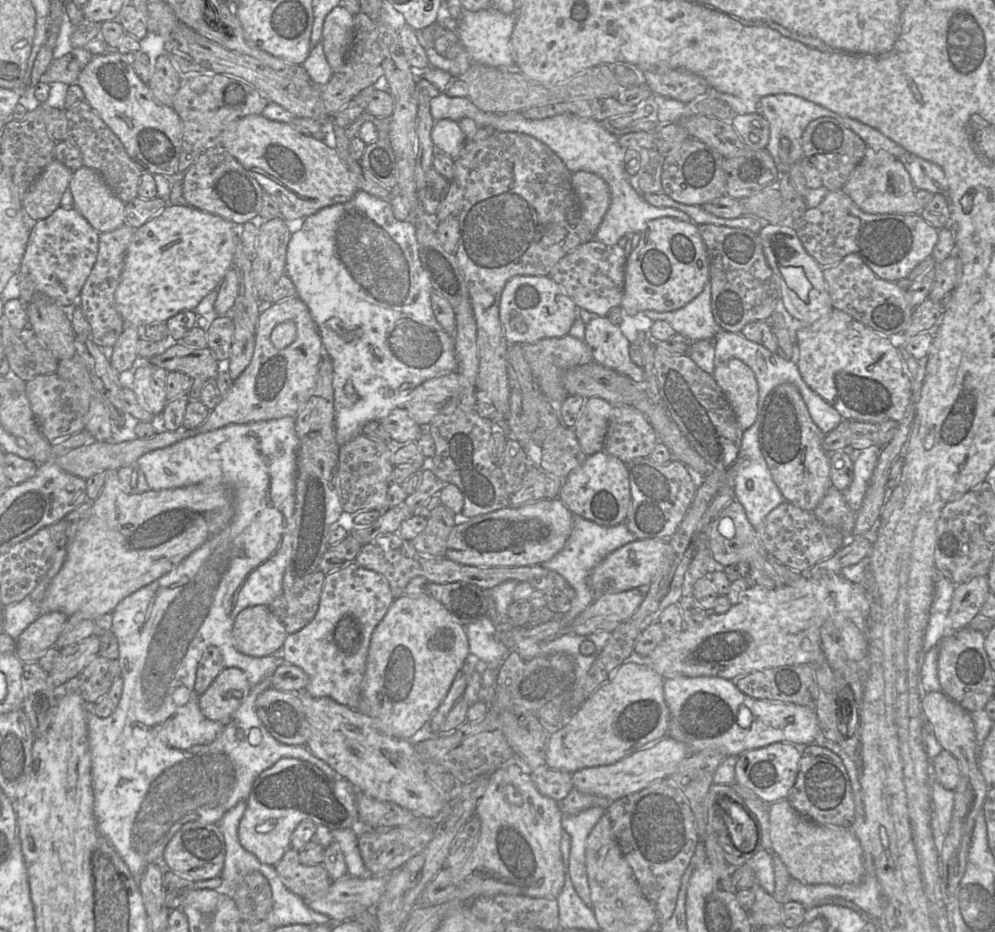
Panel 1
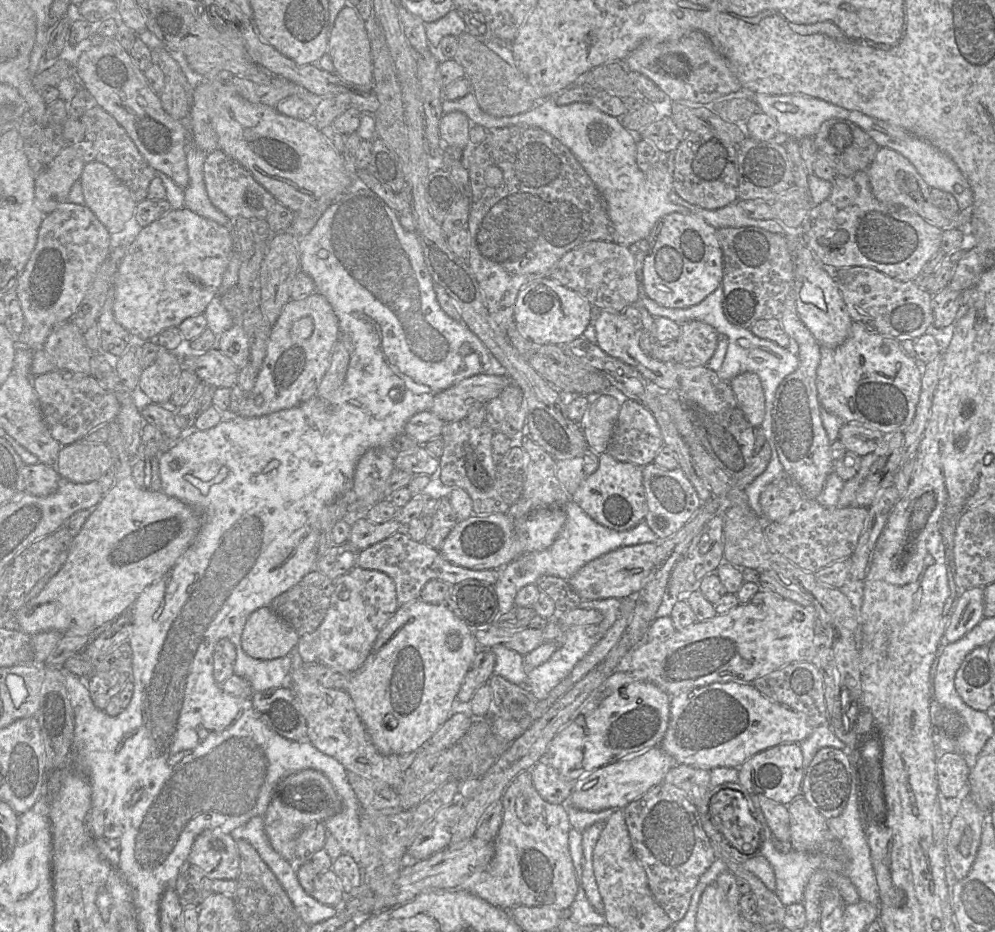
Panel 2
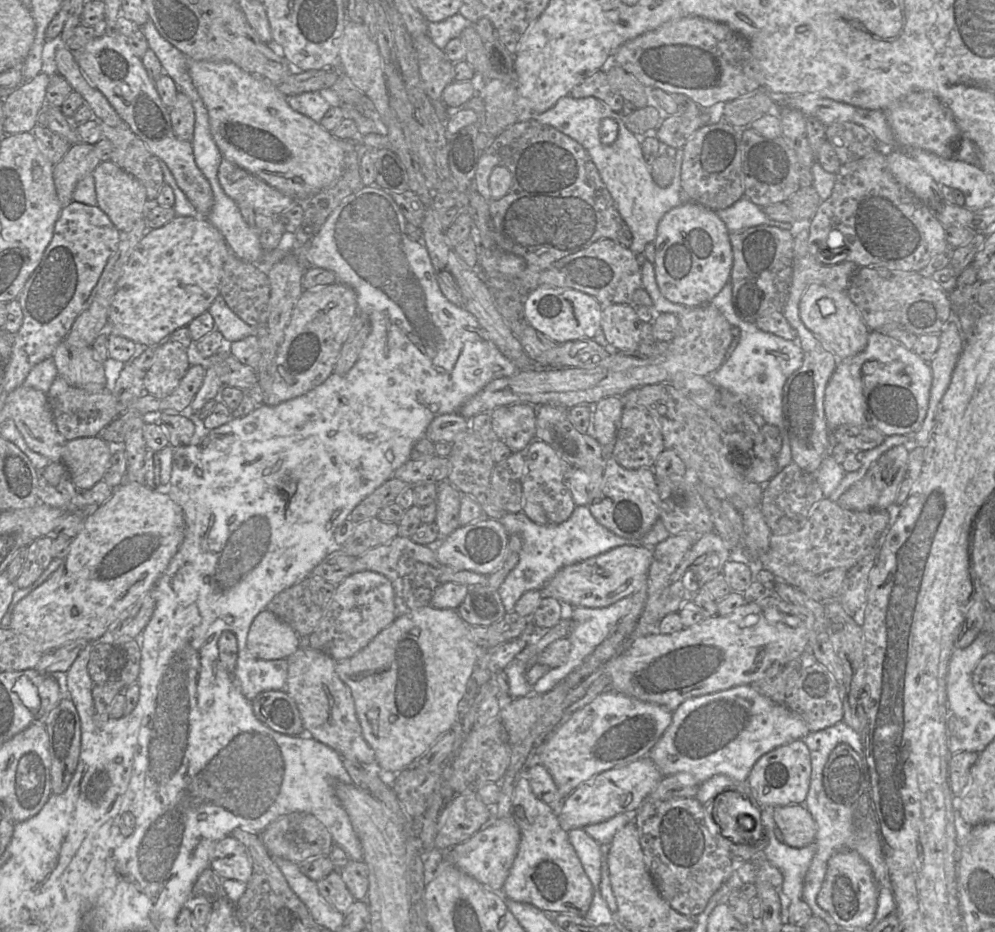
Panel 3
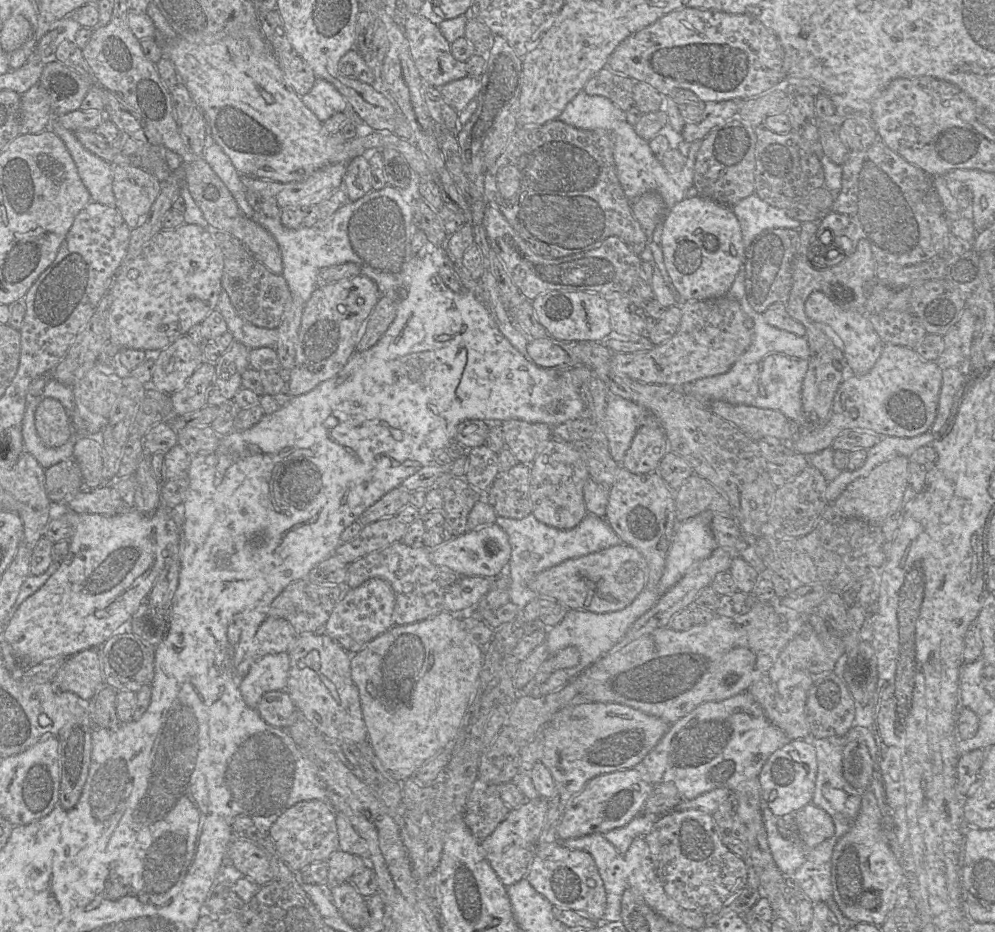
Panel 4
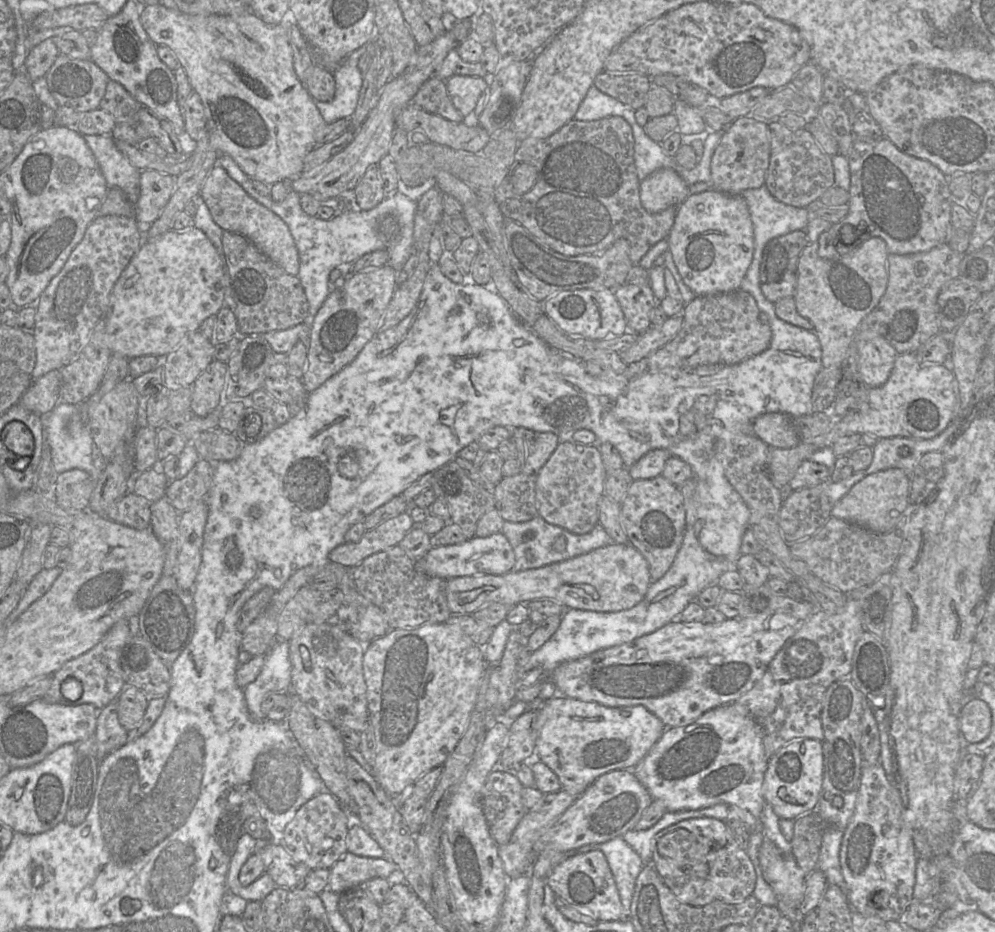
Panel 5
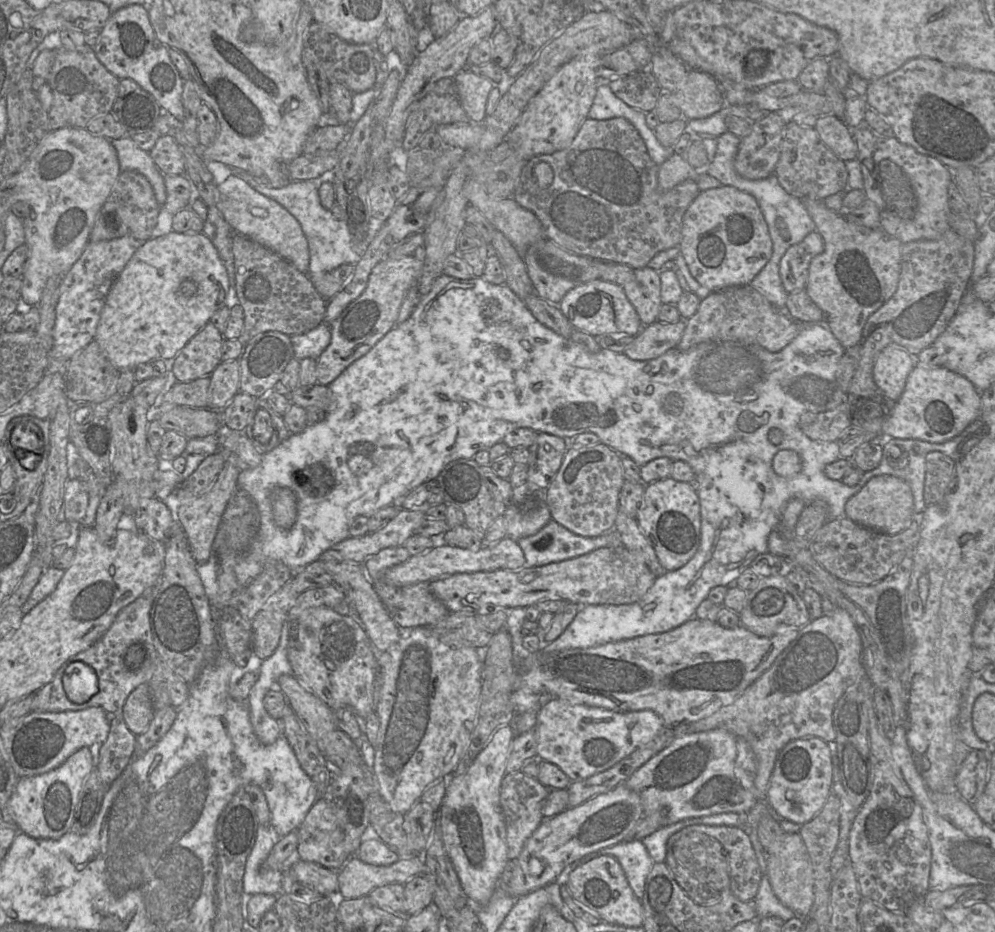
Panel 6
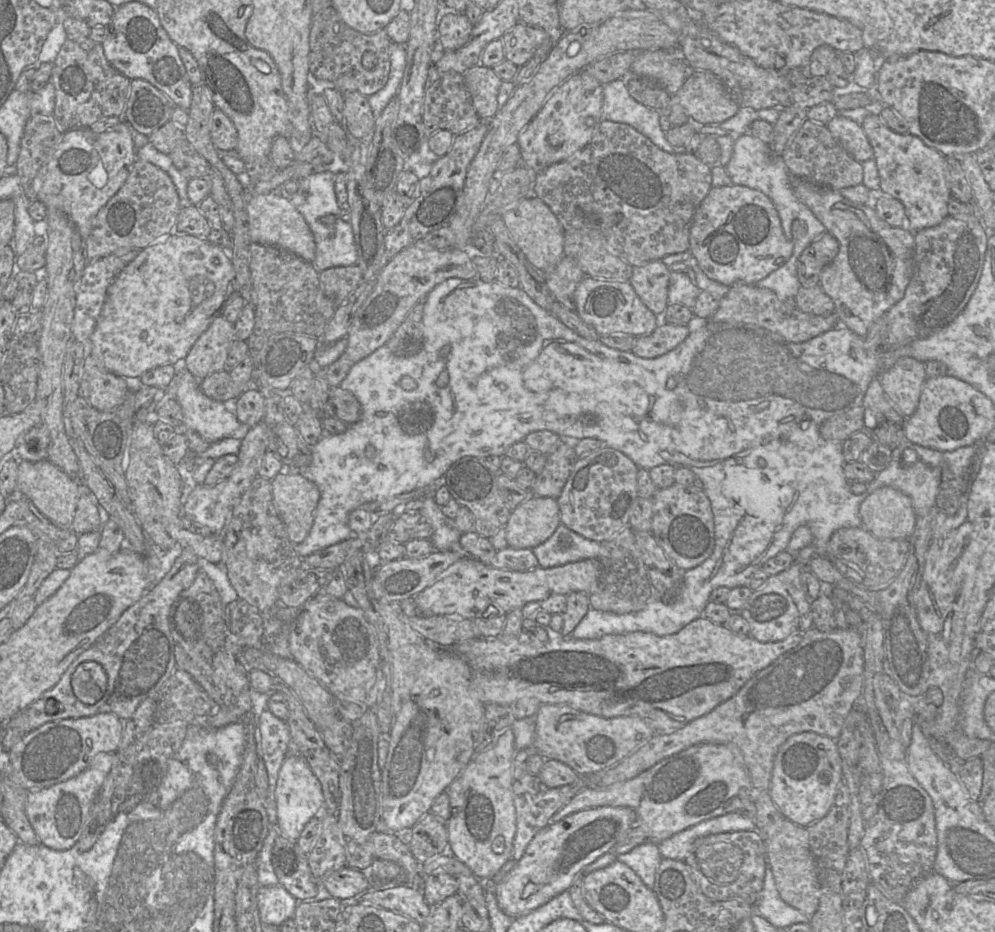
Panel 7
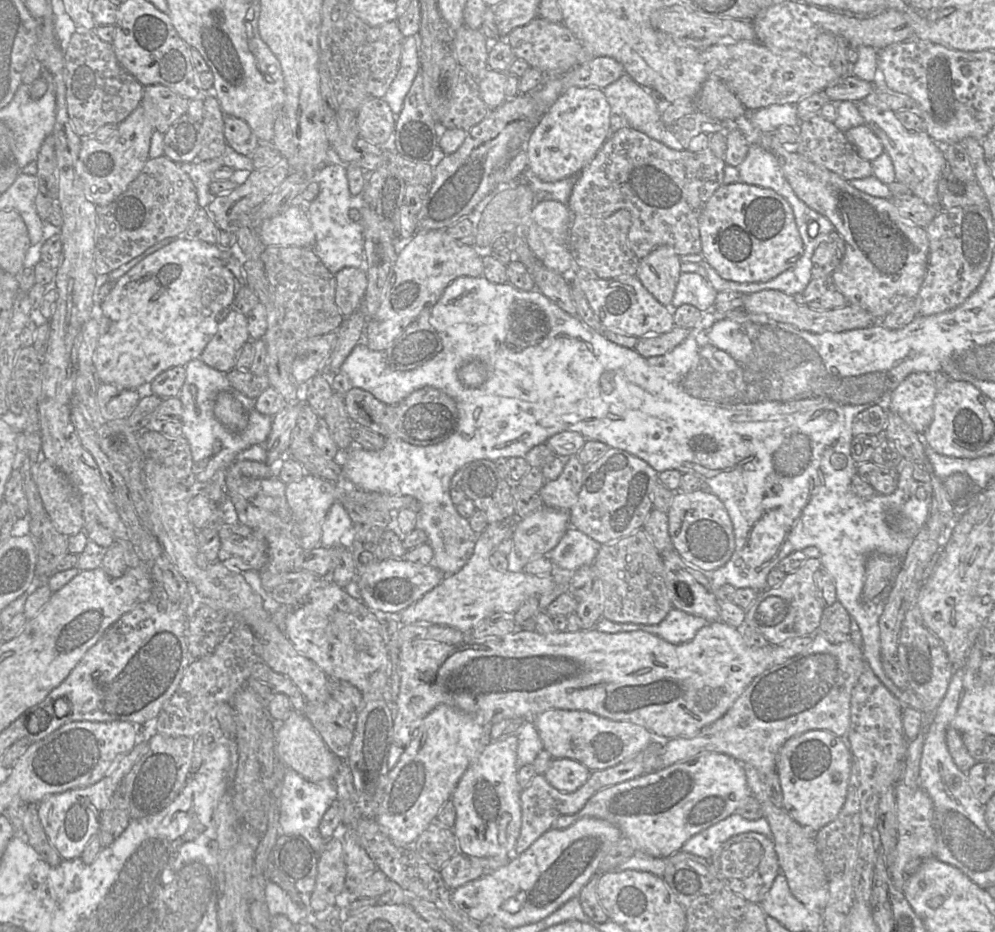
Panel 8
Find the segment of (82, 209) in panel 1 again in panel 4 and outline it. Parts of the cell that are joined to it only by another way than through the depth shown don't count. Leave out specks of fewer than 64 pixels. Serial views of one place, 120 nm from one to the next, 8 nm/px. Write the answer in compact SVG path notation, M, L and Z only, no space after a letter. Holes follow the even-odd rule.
M113 166L115 207L129 228L136 228L148 214L161 190L161 182L140 167Z

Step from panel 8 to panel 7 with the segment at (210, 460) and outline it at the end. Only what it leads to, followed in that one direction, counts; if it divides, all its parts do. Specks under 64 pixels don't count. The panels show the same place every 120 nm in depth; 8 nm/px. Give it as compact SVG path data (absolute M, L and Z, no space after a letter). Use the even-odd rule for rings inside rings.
M185 369L180 373L175 393L175 399L183 413L182 425L177 429L185 434L189 452L195 455L201 455L214 442L231 438L233 432L242 425L235 413L228 411L223 402L211 399L202 392L200 381Z

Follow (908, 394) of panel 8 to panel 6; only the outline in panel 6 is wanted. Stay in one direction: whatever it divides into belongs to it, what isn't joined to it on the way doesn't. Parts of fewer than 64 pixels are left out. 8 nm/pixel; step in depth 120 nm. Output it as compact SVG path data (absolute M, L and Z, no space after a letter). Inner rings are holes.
M897 344L885 347L878 354L873 367L873 379L886 399L894 403L900 398L907 377L916 364L917 356L912 356Z

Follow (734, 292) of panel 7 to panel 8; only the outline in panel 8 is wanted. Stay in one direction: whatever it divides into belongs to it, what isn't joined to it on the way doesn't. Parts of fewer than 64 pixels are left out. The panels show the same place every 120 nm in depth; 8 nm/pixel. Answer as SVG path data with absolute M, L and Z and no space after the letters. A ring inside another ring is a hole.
M774 289L746 294L742 308L749 313L765 314L777 322L791 324L800 330L815 334L866 328L878 322L869 312L855 305L847 304L833 310L814 310L805 303L797 304L793 296Z

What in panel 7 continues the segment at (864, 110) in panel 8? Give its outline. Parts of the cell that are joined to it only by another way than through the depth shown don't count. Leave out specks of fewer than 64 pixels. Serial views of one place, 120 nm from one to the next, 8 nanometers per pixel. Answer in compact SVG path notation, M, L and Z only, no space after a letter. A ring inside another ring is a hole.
M878 113L866 116L861 124L872 148L880 177L880 191L902 202L907 216L906 228L913 233L939 224L948 216L950 189L947 182L946 157L928 147L920 138L909 133L899 134L888 128Z

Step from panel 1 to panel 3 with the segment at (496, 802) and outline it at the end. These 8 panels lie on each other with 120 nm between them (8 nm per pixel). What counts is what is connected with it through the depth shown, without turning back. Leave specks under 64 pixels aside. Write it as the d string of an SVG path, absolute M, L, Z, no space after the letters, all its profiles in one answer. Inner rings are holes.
M526 775L515 786L510 815L520 829L521 840L500 893L505 899L531 904L547 914L585 916L593 900L592 883L569 840L568 832L559 824L558 814L534 795Z

